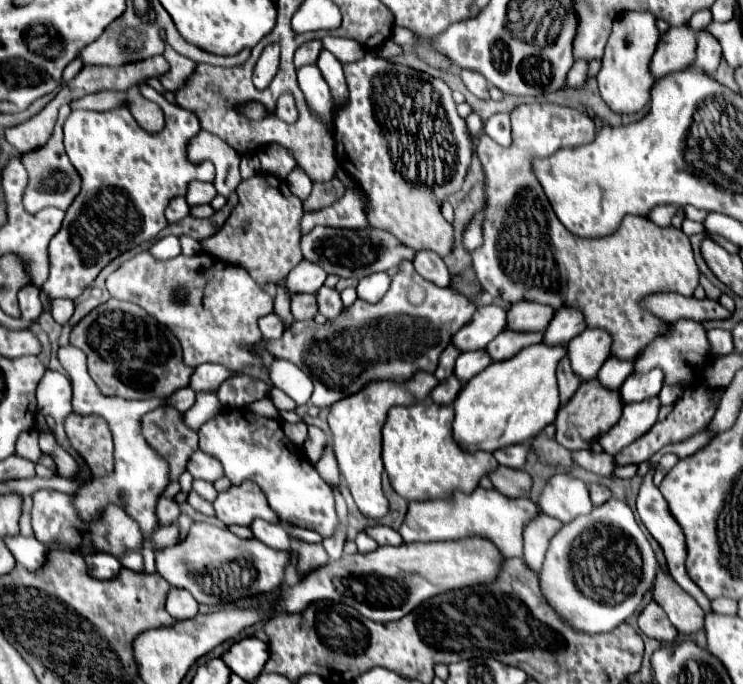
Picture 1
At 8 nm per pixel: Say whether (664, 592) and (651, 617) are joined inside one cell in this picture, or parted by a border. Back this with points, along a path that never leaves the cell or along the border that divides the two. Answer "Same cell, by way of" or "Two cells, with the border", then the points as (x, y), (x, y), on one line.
Two cells, with the border (653, 602), (661, 606), (662, 612), (666, 613), (666, 616), (669, 618), (669, 621), (680, 631), (680, 634), (682, 636)

